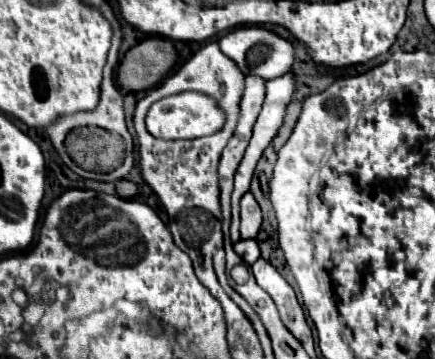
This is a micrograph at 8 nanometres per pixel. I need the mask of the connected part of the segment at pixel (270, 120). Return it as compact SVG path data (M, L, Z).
M289 71L289 73L285 73L285 75L277 77L277 79L267 81L267 85L265 85L265 87L267 87L267 95L265 95L263 109L261 109L261 113L259 113L259 117L257 117L257 123L255 123L255 127L253 127L253 137L251 137L251 141L249 141L249 147L247 147L247 151L245 151L245 157L243 157L243 161L241 161L241 165L239 165L237 173L235 173L235 189L233 189L233 195L231 195L231 207L233 207L231 241L233 241L233 243L241 239L241 237L239 237L239 199L243 197L243 193L247 193L247 191L249 191L249 183L251 183L251 177L253 177L253 171L255 171L257 161L261 159L263 151L269 147L269 143L271 143L271 141L273 141L273 137L277 135L279 127L283 125L287 105L289 105L289 101L291 101L293 93L295 93L295 75Z

